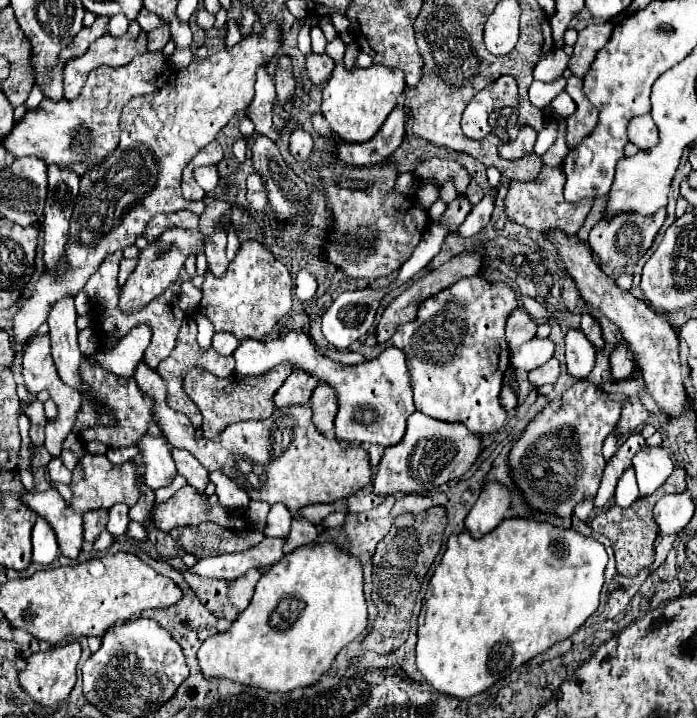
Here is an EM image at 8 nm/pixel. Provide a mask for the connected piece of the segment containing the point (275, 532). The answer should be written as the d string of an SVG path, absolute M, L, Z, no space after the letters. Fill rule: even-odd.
M271 505L271 511L267 515L265 535L267 537L287 537L291 527L291 513L285 505Z

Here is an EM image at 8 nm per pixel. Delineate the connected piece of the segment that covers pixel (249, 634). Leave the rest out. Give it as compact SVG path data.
M335 543L295 549L269 567L245 611L225 633L209 637L197 657L207 679L227 677L247 687L291 691L313 685L331 667L335 655L367 629L363 567Z

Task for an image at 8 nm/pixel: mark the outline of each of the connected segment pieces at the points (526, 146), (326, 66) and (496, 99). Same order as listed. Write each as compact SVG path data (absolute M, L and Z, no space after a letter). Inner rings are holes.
M521 127L519 135L515 141L505 143L499 147L499 155L503 159L519 159L519 157L527 157L533 151L533 143L537 139L537 131L533 127Z
M315 53L307 55L307 75L315 87L323 87L323 83L331 77L331 71L333 71L331 57L315 55Z
M509 75L499 77L469 101L463 113L463 133L471 139L491 135L489 115L503 107L511 107L517 113L517 83Z

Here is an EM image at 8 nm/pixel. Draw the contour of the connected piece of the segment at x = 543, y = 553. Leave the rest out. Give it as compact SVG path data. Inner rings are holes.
M537 517L503 519L493 531L489 531L481 539L473 539L467 529L461 531L459 535L451 535L447 539L445 555L443 555L439 567L435 569L435 573L433 573L433 577L429 581L429 587L427 587L425 619L417 627L417 645L415 645L417 669L423 673L423 677L437 691L453 695L453 697L459 697L459 699L469 699L469 697L473 697L477 693L487 691L493 683L497 683L505 675L513 673L519 665L523 665L525 661L529 661L537 653L543 653L551 645L555 645L557 641L567 639L571 633L575 633L589 619L589 615L599 607L599 593L601 593L601 587L603 587L603 569L605 569L605 565L607 565L607 553L605 553L605 547L599 541L595 541L591 537L583 537L575 529L563 529L563 527L555 527L555 525L547 523L547 521L539 521Z

